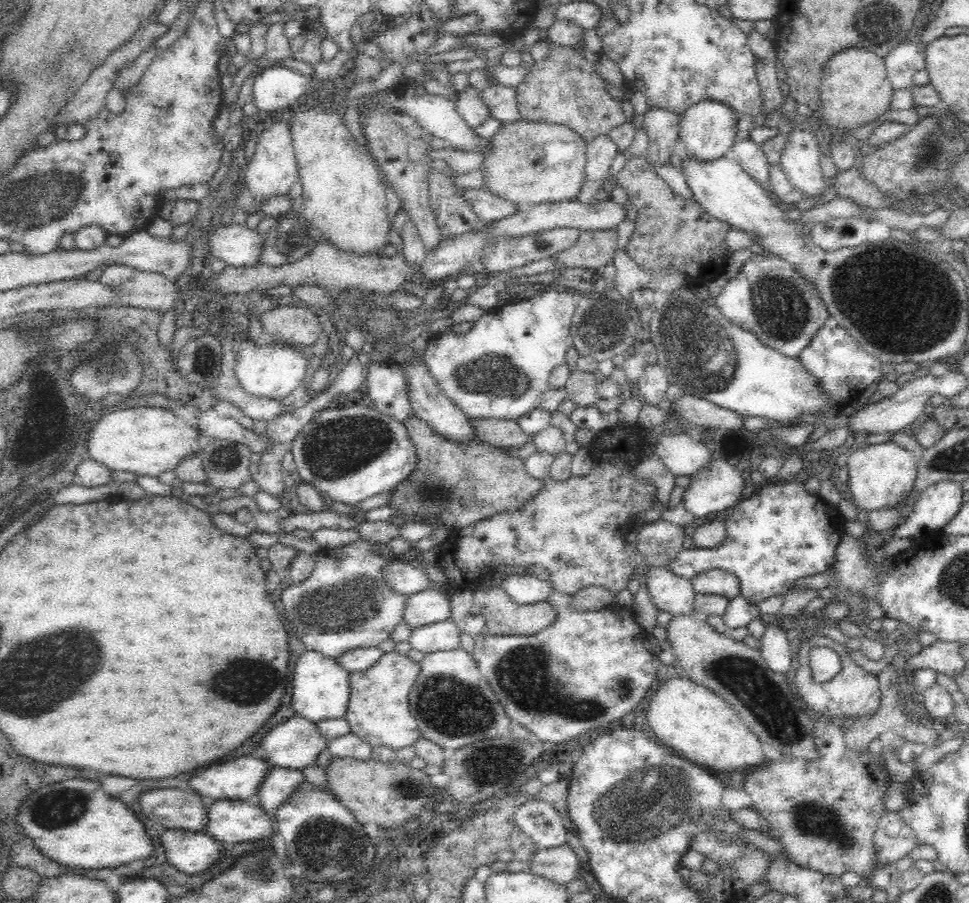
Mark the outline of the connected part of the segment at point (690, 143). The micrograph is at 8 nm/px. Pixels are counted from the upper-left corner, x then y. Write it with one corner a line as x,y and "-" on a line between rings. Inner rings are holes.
704,100
689,106
679,119
680,146
687,150
687,156
697,158
698,161
712,161
712,159
728,155
738,133
738,114
724,102
718,100

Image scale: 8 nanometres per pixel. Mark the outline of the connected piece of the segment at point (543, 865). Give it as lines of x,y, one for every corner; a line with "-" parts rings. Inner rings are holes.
567,844
554,848
537,847
532,854
532,860
527,862
526,870
538,877
564,885
576,877
578,858

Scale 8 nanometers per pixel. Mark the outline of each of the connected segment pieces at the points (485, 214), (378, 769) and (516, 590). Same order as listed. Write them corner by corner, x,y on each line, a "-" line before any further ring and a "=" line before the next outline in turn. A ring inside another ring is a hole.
472,188
472,190
460,190
461,196
468,202
473,212
478,215
478,220
490,223
494,220
516,213
519,208
508,200
503,200
498,196
493,196
490,192
480,188
=
332,758
325,768
328,791
346,806
356,821
362,824
374,822
378,827
396,828
404,822
416,818
426,806
438,802
437,787
430,784
428,774
420,769
409,768
406,763
393,760
389,763
371,759
354,760
=
508,575
500,587
516,602
534,604
546,600
546,596
552,592
550,584
551,581
542,581
533,575

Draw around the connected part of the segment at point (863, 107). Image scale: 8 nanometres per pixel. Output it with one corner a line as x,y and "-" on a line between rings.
857,46
840,50
840,54
832,54
823,65
820,81
821,108
816,116
824,127
832,126
842,134
882,116
888,110
895,91
887,77
885,59

